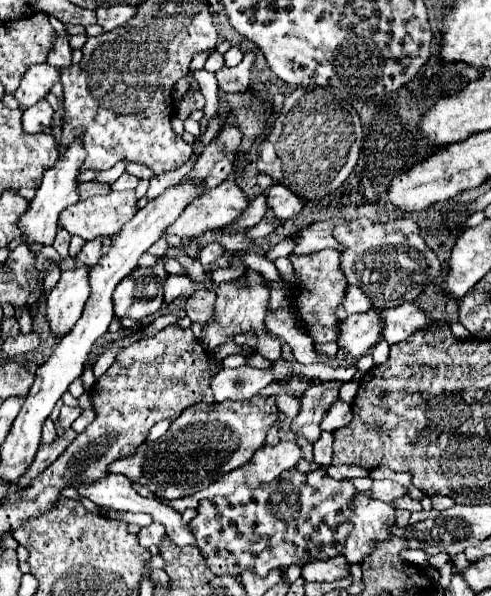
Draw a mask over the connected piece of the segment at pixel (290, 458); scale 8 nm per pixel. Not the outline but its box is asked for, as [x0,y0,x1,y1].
[162,442,302,512]

